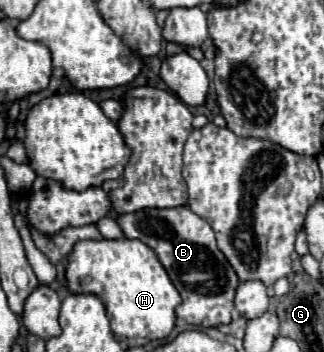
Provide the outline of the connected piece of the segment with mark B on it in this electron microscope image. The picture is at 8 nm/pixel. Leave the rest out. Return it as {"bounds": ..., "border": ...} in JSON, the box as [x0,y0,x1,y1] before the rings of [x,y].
{"bounds":[116,206,238,328],"border":[[[182,206],[122,214],[116,218],[116,222],[126,238],[138,238],[156,252],[160,264],[166,268],[172,284],[182,296],[182,304],[176,308],[178,318],[204,328],[230,324],[238,276],[230,268],[226,256],[222,256],[222,252],[218,250],[214,230],[206,220],[196,216],[188,206]]]}

